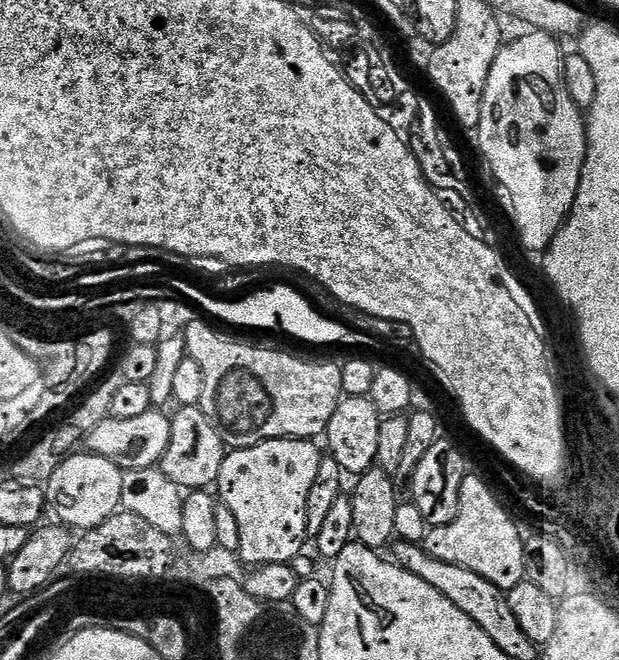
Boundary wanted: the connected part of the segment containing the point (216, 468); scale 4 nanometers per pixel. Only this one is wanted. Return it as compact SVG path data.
M200 406L180 408L178 414L172 416L170 446L166 446L166 454L158 465L166 479L174 481L182 490L208 490L212 483L213 487L220 480L222 462L226 455L225 437L213 417L202 409Z

